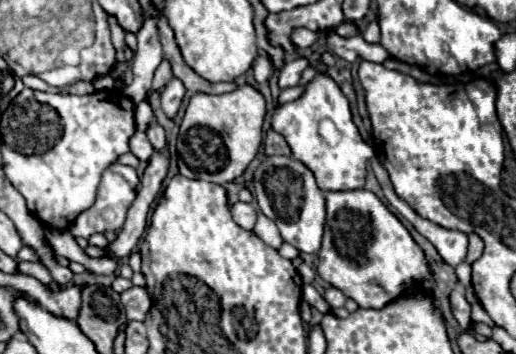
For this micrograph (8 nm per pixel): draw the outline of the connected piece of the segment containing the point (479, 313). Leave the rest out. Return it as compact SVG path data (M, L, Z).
M473 303L473 305L471 305L471 321L473 321L473 323L485 323L485 325L489 325L489 327L495 325L495 323L491 321L491 317L485 313L485 309L483 309L479 303Z

